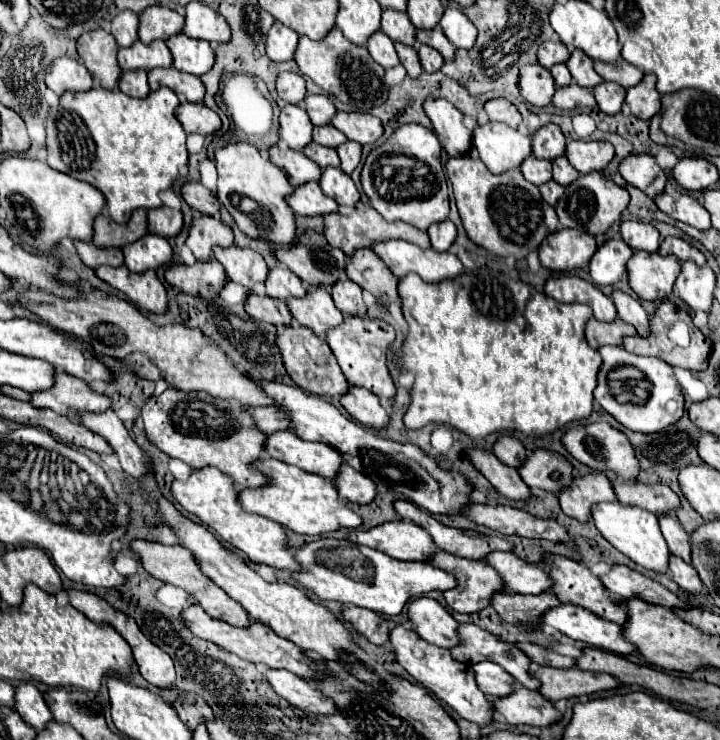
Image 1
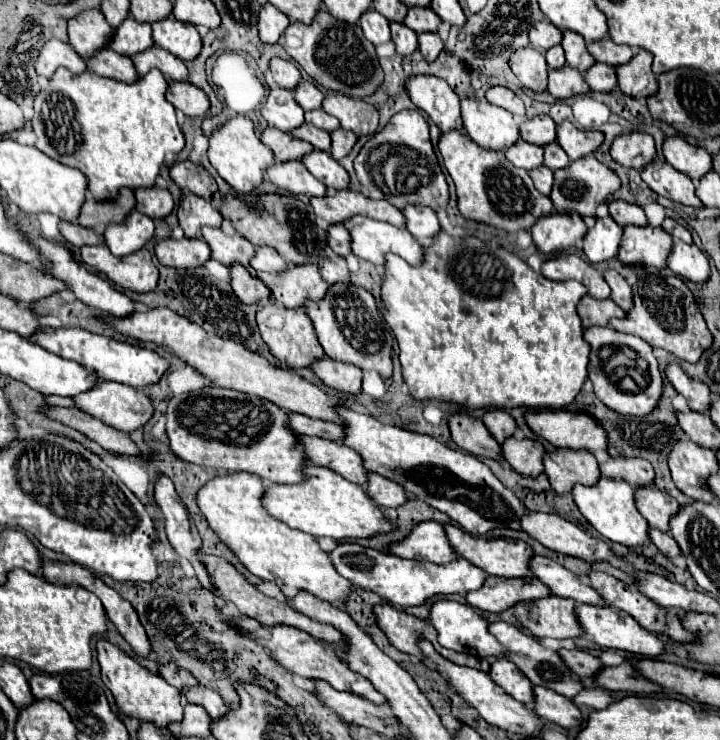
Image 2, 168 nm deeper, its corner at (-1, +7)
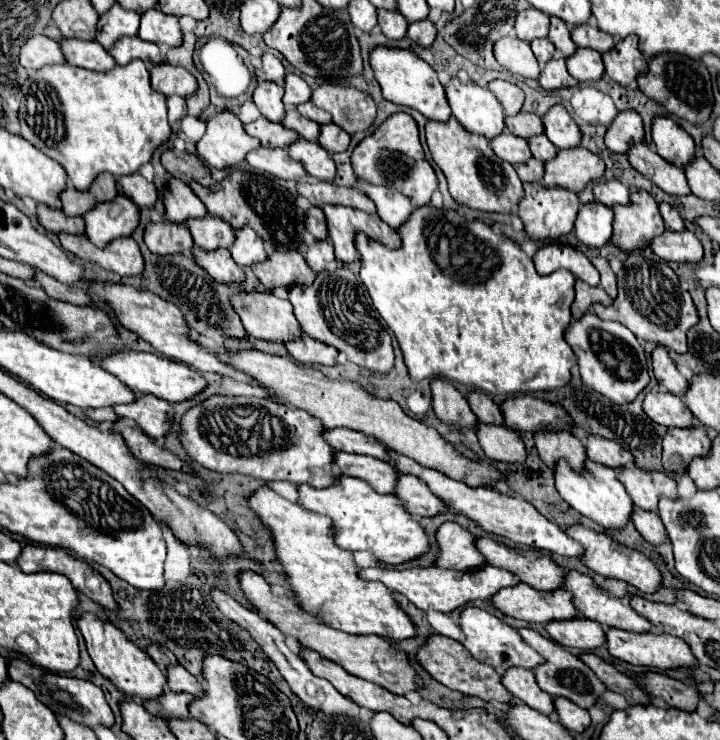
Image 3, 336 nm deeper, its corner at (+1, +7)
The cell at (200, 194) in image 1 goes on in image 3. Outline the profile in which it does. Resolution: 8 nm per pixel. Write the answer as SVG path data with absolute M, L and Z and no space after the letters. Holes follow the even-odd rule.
M167 150L161 156L163 168L177 180L183 180L185 184L189 182L199 182L203 186L211 184L211 174L209 168L201 162L199 156L189 154L189 152L179 152L179 150Z

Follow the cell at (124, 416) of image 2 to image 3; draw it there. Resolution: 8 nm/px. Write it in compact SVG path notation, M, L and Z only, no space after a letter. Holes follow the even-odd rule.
M143 394L135 404L119 404L113 408L117 416L131 418L147 432L147 436L165 436L169 430L169 416L173 414L173 408L167 400L157 400L157 396Z

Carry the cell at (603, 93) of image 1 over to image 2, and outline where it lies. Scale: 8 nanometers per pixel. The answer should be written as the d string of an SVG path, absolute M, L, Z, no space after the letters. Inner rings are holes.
M595 62L587 72L583 72L583 78L593 92L609 92L617 86L615 74L617 74L615 68L611 68L609 64Z

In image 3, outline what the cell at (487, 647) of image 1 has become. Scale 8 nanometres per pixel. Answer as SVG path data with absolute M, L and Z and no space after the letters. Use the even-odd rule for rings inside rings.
M519 628L517 630L519 636L523 636L523 642L529 644L531 648L535 648L543 658L545 658L545 664L539 664L539 668L535 668L535 680L539 684L539 688L547 694L551 694L553 698L557 696L563 696L563 698L569 698L571 702L575 702L577 706L581 708L591 708L599 694L605 690L603 682L579 660L577 654L571 654L567 648L563 648L561 644L541 636L539 632L535 630L529 630L529 628Z

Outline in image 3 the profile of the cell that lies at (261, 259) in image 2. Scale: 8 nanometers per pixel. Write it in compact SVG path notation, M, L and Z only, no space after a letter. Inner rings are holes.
M251 228L235 230L235 234L237 234L237 240L231 246L231 254L239 266L253 266L267 260L263 240Z

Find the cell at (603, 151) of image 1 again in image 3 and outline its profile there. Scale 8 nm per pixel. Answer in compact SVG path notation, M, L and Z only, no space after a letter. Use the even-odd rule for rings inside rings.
M553 106L545 118L545 134L549 136L549 140L559 148L559 150L567 150L567 148L577 148L581 146L581 130L579 126L571 120L569 112L563 106Z

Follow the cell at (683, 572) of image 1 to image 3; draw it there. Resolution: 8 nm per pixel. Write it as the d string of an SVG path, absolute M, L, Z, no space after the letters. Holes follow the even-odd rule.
M633 508L633 516L631 516L635 528L639 530L639 534L653 546L659 546L667 540L667 532L663 528L663 522L659 520L657 512L647 512L641 508Z

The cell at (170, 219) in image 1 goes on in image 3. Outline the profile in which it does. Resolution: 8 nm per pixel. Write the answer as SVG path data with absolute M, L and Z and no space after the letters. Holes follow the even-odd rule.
M141 174L123 176L117 180L117 190L131 198L139 208L153 208L159 194L153 182L147 182Z

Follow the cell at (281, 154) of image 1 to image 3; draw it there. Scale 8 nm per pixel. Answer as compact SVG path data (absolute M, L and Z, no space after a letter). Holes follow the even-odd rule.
M265 116L257 118L251 124L245 124L245 132L259 138L263 148L289 148L289 144L299 140L299 134L295 130L287 130L283 124L269 122Z

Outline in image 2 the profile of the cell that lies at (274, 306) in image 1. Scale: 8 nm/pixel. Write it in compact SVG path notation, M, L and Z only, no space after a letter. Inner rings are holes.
M233 264L229 268L229 272L231 272L231 288L233 288L235 296L241 302L245 302L245 304L257 304L261 300L271 298L269 288L265 288L265 284L261 284L261 280L257 280L255 276L251 276L245 266Z

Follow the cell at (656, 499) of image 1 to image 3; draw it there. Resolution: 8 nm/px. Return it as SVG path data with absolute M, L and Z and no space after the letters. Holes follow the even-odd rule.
M589 436L585 442L585 448L587 448L587 458L603 466L625 468L629 464L635 464L635 458L631 456L631 452L627 452L623 446L615 444L613 440L605 440L601 436Z

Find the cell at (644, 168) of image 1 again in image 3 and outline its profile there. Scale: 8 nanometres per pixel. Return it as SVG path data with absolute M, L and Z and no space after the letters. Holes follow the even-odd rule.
M619 112L619 116L613 120L605 134L605 146L613 154L627 154L633 144L639 144L645 140L643 122L637 112Z

